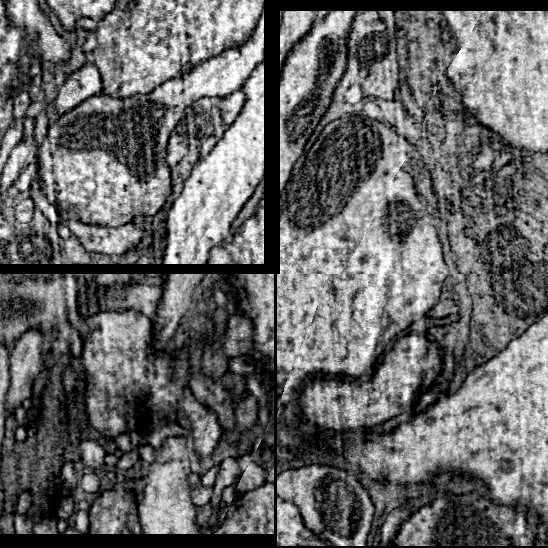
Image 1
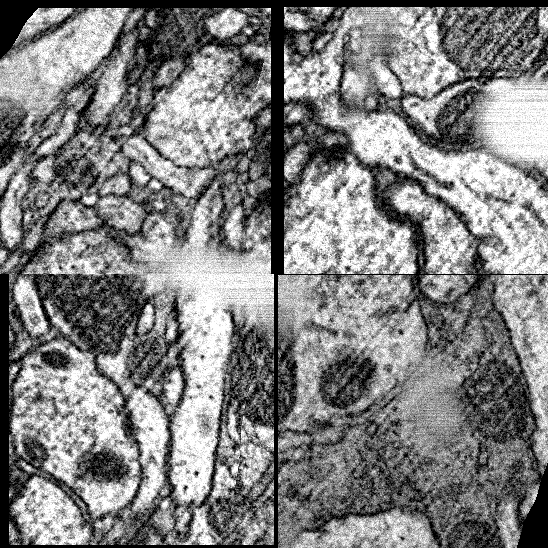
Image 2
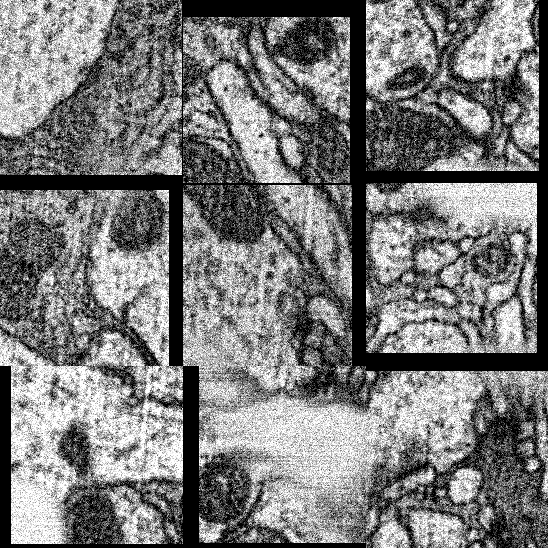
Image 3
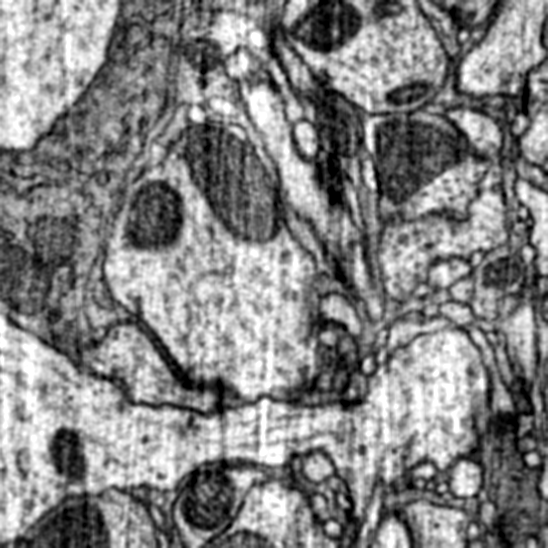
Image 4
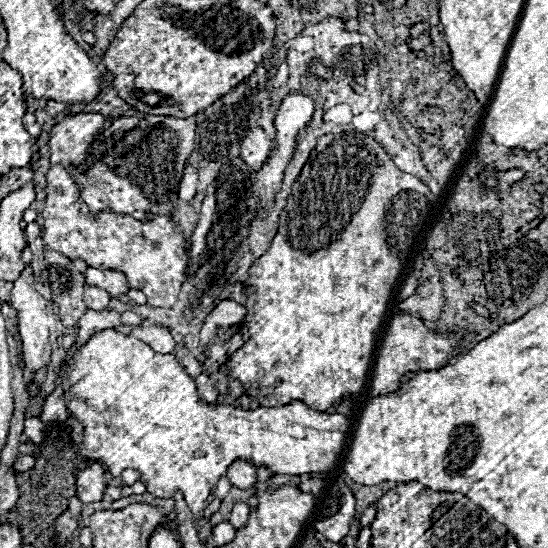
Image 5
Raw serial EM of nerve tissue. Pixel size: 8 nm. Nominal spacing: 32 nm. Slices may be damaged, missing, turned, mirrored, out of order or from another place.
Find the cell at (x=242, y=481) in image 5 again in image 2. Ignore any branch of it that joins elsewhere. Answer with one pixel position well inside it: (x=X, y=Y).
(x=354, y=84)

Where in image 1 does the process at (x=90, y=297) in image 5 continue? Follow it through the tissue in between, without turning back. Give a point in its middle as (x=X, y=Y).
(x=74, y=250)

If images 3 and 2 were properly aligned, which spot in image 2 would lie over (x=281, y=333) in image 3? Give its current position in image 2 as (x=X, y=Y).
(x=300, y=205)

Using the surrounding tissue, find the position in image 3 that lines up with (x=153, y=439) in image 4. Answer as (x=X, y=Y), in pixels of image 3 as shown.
(x=164, y=435)

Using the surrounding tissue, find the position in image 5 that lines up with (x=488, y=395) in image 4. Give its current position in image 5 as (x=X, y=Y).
(x=71, y=400)

